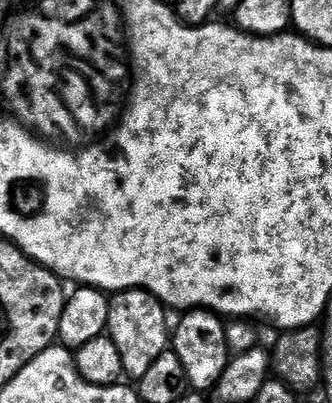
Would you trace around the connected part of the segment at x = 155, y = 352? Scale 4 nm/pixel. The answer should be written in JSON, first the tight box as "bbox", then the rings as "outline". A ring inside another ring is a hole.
{"bbox":[107,289,170,379],"outline":[[[125,289],[113,296],[109,303],[107,336],[118,347],[122,355],[125,374],[138,379],[154,367],[154,361],[170,349],[170,327],[166,306],[153,293],[144,289]],[[165,313],[165,314],[164,314]]]}

